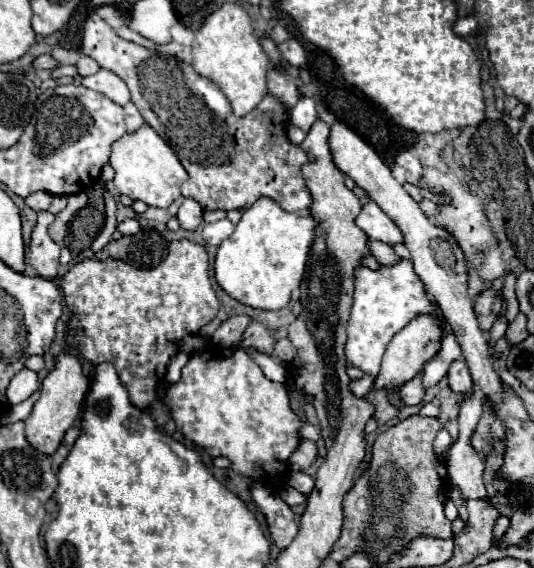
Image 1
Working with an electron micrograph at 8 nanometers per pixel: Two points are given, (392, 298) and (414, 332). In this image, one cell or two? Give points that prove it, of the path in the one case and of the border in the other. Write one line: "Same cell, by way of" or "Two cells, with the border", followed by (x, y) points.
Two cells, with the border (375, 377), (380, 373), (382, 358), (388, 344), (400, 330), (404, 329), (404, 326), (407, 326), (412, 320), (424, 314), (430, 313), (441, 317)

